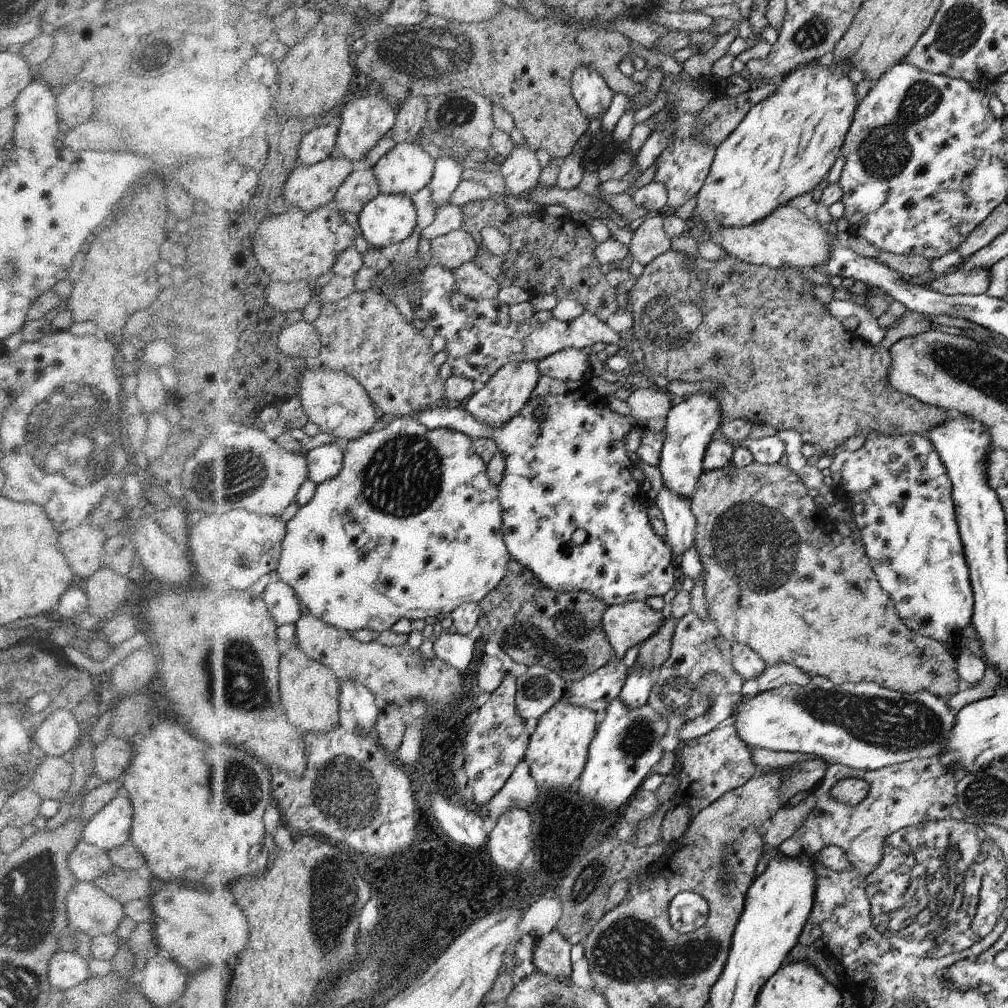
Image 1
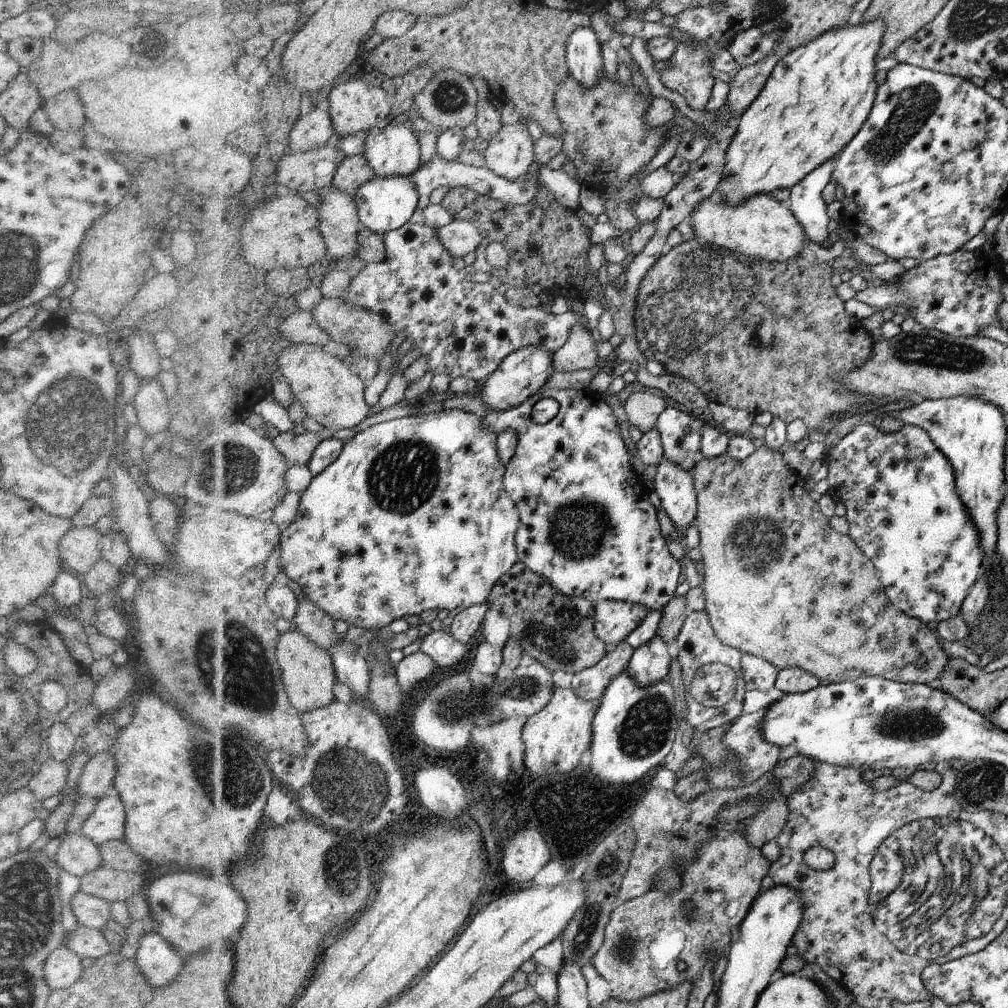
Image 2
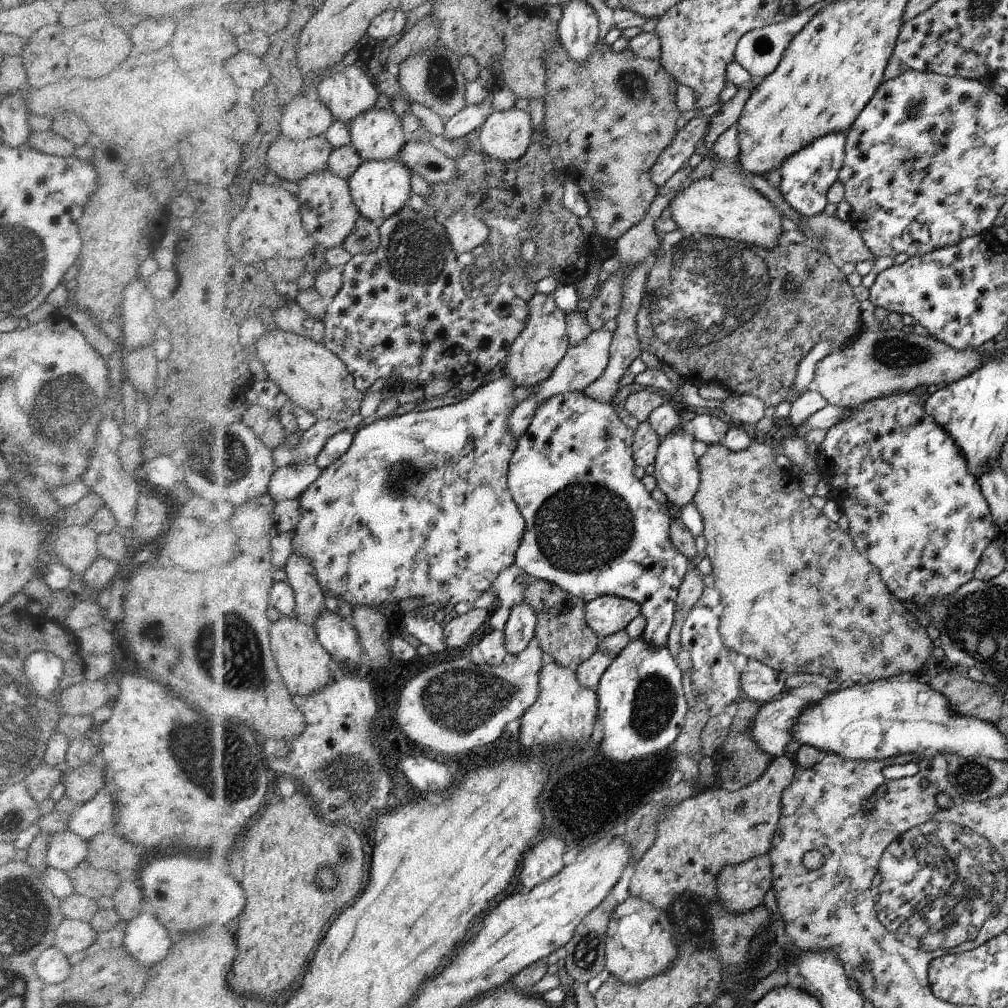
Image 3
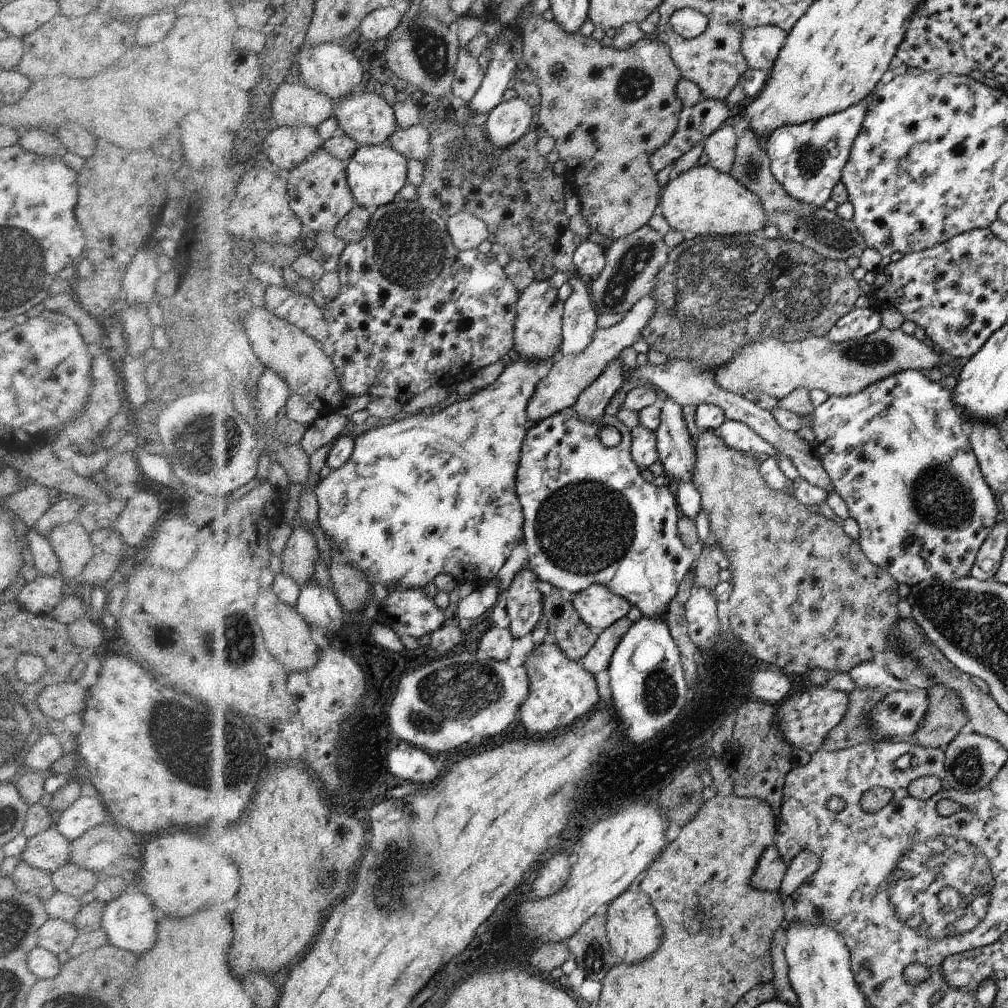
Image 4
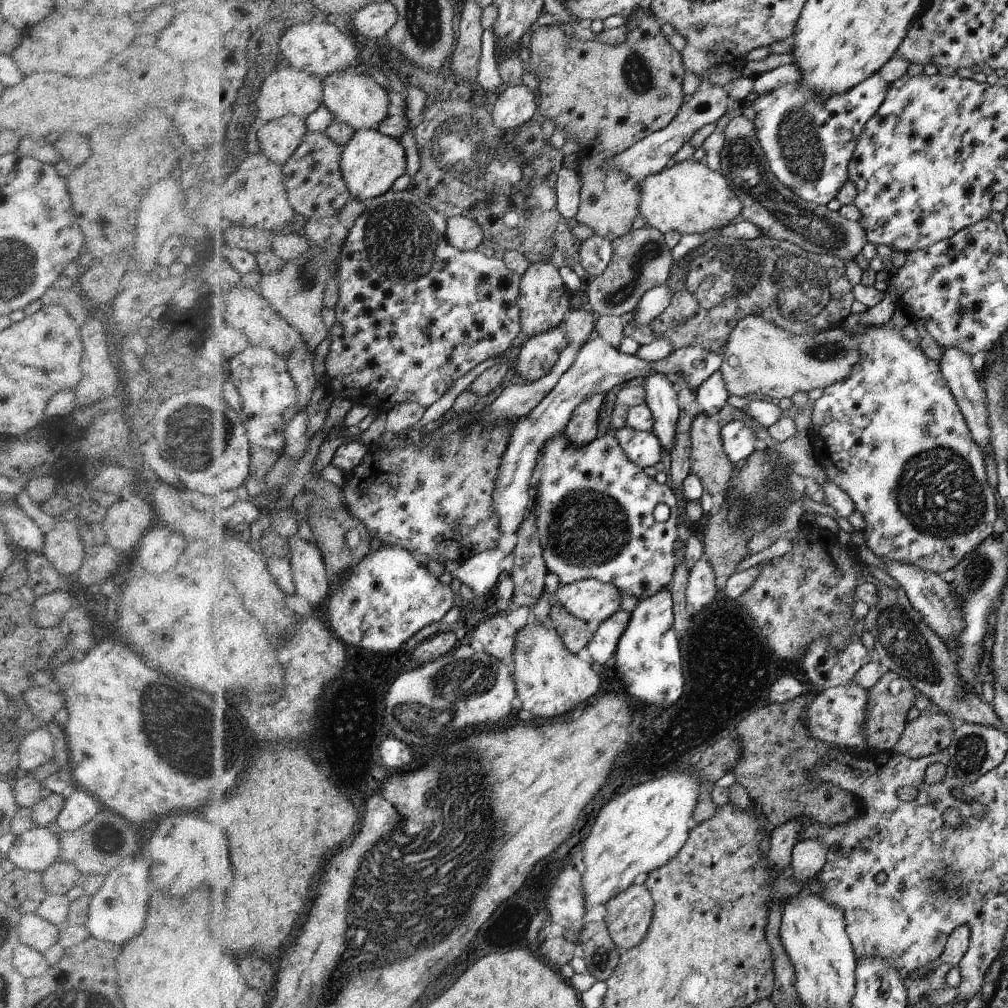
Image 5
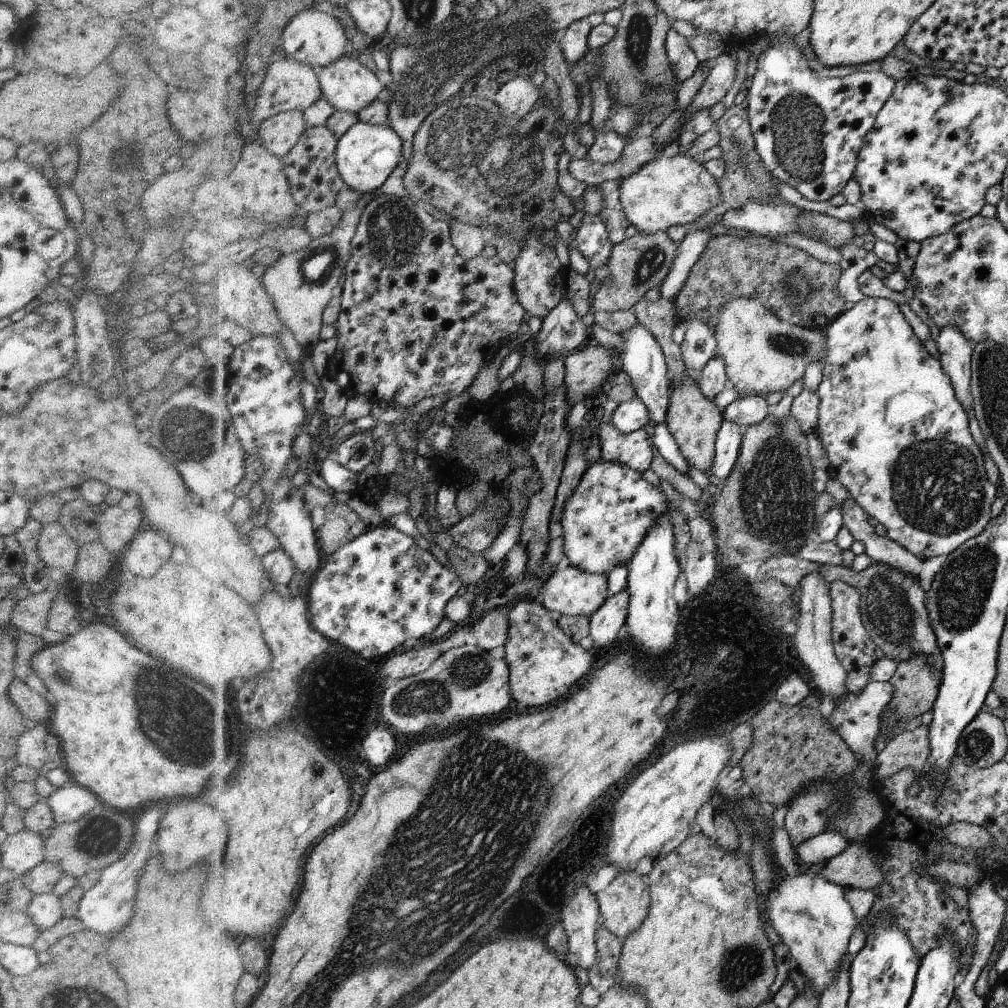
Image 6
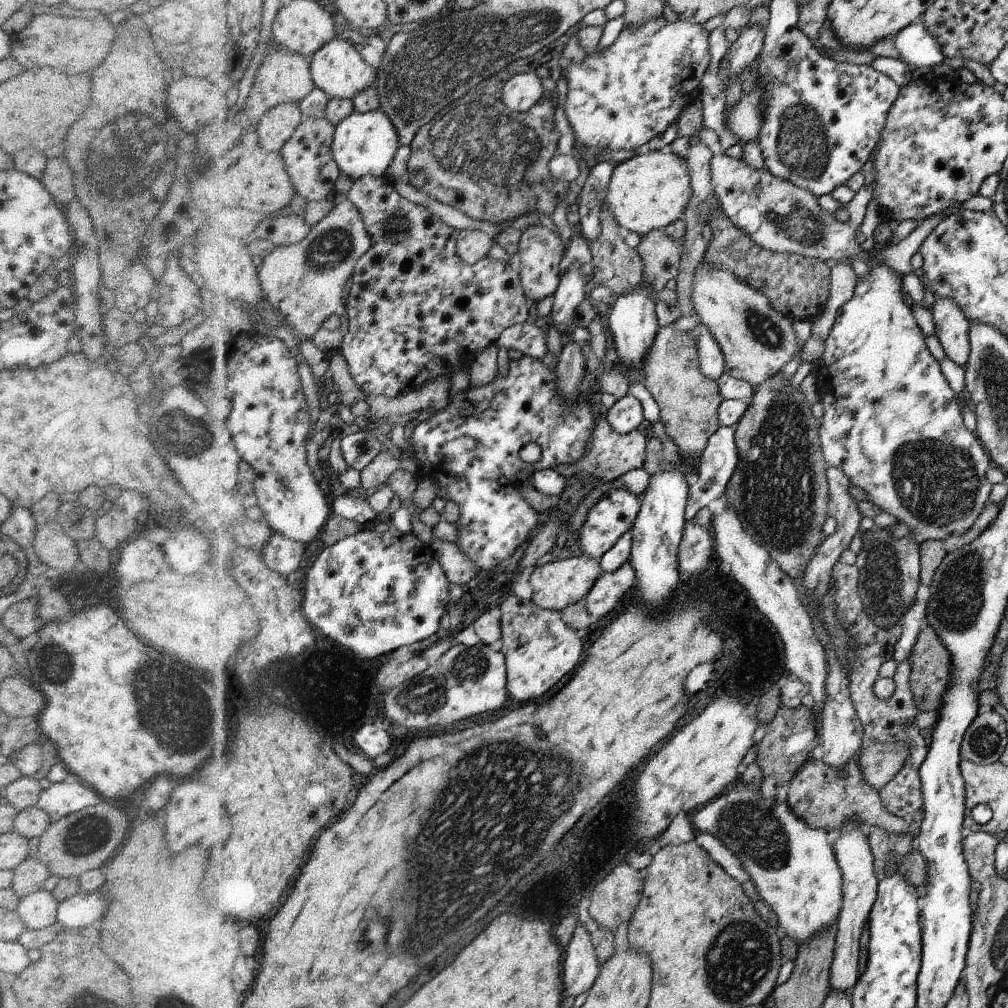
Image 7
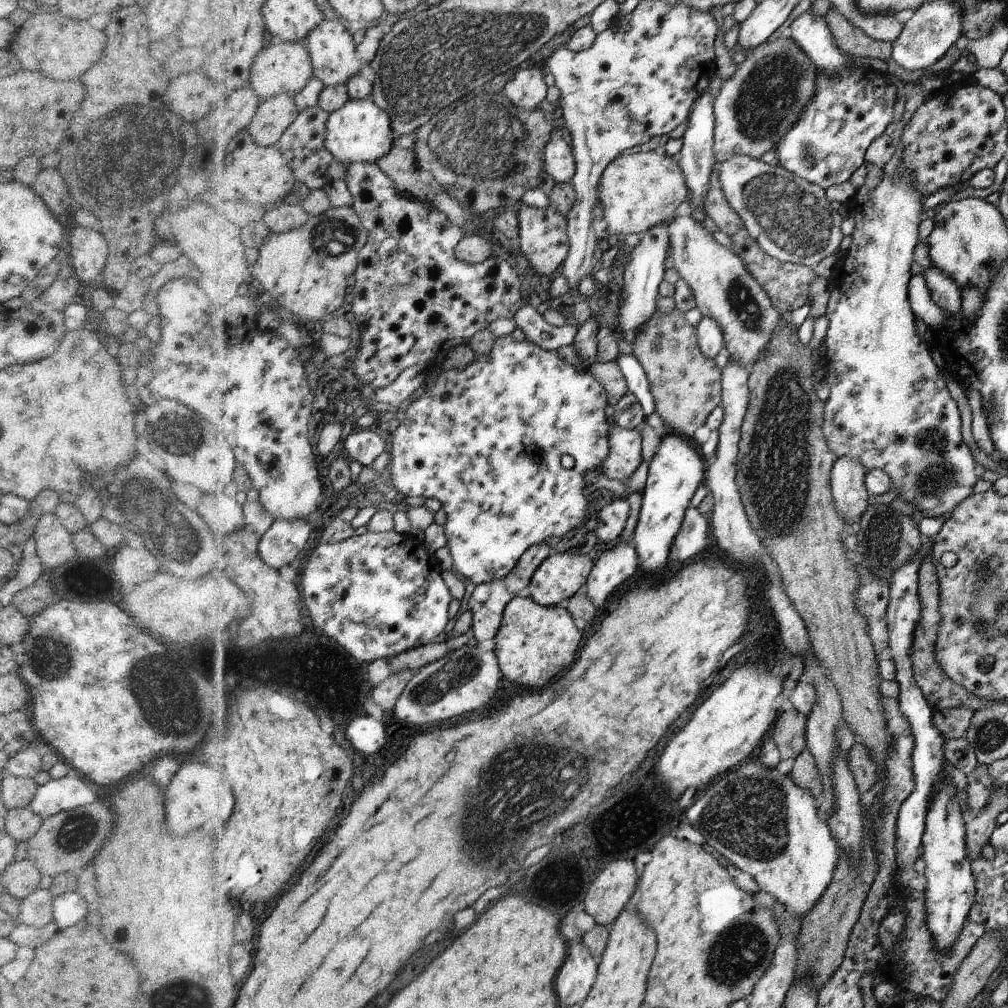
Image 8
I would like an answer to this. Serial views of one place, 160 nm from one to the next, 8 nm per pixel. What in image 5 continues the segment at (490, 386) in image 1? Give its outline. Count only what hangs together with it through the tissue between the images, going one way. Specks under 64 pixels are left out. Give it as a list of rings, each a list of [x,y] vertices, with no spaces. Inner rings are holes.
[[[532,263],[522,279],[522,332],[524,339],[547,333],[565,320],[571,306],[570,295],[564,286],[559,268],[552,263]]]

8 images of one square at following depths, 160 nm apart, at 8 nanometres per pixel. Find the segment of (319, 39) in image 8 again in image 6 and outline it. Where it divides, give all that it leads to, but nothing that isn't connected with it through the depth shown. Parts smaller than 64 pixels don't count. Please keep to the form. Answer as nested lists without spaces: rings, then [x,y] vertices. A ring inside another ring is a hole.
[[[342,57],[339,61],[332,63],[318,72],[321,78],[323,96],[326,97],[338,111],[361,114],[365,108],[368,108],[371,104],[374,104],[374,101],[381,98],[382,94],[386,93],[387,90],[384,84],[380,82],[380,78],[378,78],[370,68],[367,68],[365,64],[362,64],[358,58],[348,60],[348,58]]]

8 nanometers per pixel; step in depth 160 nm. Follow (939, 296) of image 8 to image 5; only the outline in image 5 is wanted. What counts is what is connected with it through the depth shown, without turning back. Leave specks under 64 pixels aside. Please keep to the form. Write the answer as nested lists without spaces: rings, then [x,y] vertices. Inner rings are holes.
[[[950,347],[944,351],[941,360],[941,373],[944,375],[946,382],[949,382],[950,390],[953,390],[957,398],[957,405],[960,407],[961,413],[965,415],[965,421],[969,425],[974,442],[977,442],[977,445],[982,447],[983,453],[987,452],[994,456],[995,452],[990,446],[992,427],[989,425],[988,398],[985,389],[981,386],[980,378],[977,376],[977,370],[974,369],[970,362],[972,356],[959,348]]]

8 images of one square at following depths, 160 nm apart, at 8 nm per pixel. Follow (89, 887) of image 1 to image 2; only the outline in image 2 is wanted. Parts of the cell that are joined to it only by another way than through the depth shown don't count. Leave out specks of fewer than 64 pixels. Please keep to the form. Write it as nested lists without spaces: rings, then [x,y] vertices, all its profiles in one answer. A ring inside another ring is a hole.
[[[78,891],[71,900],[71,908],[80,925],[99,931],[108,926],[110,903],[107,900]]]

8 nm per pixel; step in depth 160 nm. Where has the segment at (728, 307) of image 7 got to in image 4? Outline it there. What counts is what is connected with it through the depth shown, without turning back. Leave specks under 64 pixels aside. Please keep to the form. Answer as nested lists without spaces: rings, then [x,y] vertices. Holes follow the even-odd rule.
[[[880,328],[874,334],[857,340],[832,342],[827,335],[812,336],[801,341],[784,342],[776,336],[760,337],[742,346],[726,365],[715,371],[716,384],[733,394],[752,392],[777,398],[788,396],[797,388],[808,391],[822,390],[829,396],[850,396],[862,393],[866,386],[893,377],[902,370],[932,370],[940,365],[940,354],[914,335],[905,334],[901,328]]]

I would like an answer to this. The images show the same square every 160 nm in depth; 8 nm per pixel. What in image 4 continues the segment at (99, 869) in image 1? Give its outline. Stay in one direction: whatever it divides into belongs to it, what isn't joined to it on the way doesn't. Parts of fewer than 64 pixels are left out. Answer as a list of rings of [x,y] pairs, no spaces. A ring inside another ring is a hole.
[[[48,827],[27,840],[20,857],[30,861],[34,868],[53,873],[70,862],[71,850],[71,841],[60,834],[56,827]]]

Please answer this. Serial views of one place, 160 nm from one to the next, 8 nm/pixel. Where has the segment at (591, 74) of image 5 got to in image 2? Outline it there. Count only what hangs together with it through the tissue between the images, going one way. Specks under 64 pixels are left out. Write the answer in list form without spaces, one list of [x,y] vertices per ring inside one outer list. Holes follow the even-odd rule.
[[[569,74],[555,97],[555,108],[563,128],[562,151],[585,174],[584,184],[601,191],[609,222],[627,236],[641,224],[632,214],[630,204],[634,198],[644,195],[639,189],[640,180],[633,181],[632,176],[657,154],[663,130],[645,126],[650,101],[640,98],[633,84],[622,87],[616,79],[611,82],[602,77],[594,88],[587,89]]]

